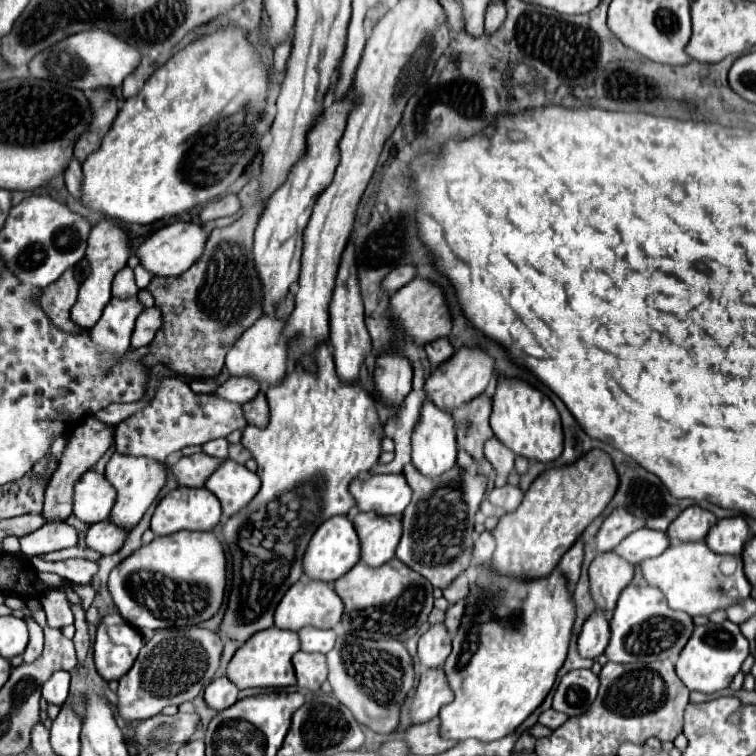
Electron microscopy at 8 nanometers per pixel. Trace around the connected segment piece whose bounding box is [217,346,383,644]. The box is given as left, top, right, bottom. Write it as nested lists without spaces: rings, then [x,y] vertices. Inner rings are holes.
[[[325,346],[325,350],[317,352],[317,366],[321,366],[321,370],[317,370],[317,378],[313,378],[313,374],[297,374],[297,370],[293,374],[289,374],[281,386],[273,386],[273,390],[267,390],[267,402],[269,402],[269,424],[265,428],[257,428],[257,426],[247,426],[243,430],[243,438],[241,438],[241,444],[251,452],[253,460],[257,462],[257,476],[261,478],[261,490],[257,492],[257,496],[243,508],[239,510],[237,514],[233,514],[221,528],[223,532],[223,538],[225,538],[225,544],[229,548],[229,556],[231,556],[231,580],[229,580],[229,600],[227,600],[227,610],[225,610],[225,616],[223,616],[223,622],[221,626],[217,628],[217,634],[223,636],[223,638],[229,638],[229,640],[235,640],[239,644],[247,642],[255,632],[259,630],[267,630],[273,626],[273,614],[275,614],[275,608],[277,604],[281,602],[283,594],[289,590],[289,586],[293,586],[301,574],[303,574],[303,554],[307,550],[307,544],[313,536],[313,532],[331,516],[335,514],[347,514],[353,506],[355,506],[355,500],[349,492],[349,484],[351,480],[355,480],[359,474],[367,474],[369,468],[377,462],[379,454],[381,454],[381,422],[377,418],[377,406],[373,402],[373,398],[361,388],[361,384],[347,384],[347,382],[341,382],[337,372],[335,372],[335,364],[333,364],[333,358],[331,358],[331,350],[329,346]]]

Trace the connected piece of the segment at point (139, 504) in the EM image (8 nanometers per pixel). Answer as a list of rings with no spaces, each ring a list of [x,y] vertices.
[[[115,452],[113,458],[109,460],[107,468],[105,468],[105,478],[109,480],[109,484],[117,492],[117,498],[115,498],[115,504],[111,508],[109,520],[115,526],[121,526],[125,532],[129,532],[129,530],[133,530],[133,526],[139,524],[145,510],[155,502],[159,490],[165,484],[167,472],[165,472],[165,466],[159,464],[159,462],[149,462],[147,458],[129,458],[129,456],[123,456],[123,454]]]

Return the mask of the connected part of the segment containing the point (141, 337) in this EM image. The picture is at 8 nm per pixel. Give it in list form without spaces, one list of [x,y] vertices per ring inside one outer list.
[[[157,308],[143,310],[137,318],[137,322],[135,322],[135,330],[133,330],[133,336],[131,336],[133,350],[149,346],[149,342],[153,340],[153,336],[157,334],[159,328],[161,328],[161,316],[157,314]]]

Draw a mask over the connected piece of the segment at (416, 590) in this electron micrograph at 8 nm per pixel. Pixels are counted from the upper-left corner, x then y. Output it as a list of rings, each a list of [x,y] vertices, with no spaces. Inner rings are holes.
[[[397,558],[379,568],[357,562],[357,566],[353,566],[345,578],[335,582],[335,592],[345,604],[345,614],[341,620],[343,628],[361,638],[397,638],[405,642],[407,638],[415,636],[419,626],[427,622],[427,616],[433,610],[433,586],[429,586],[421,574]]]

